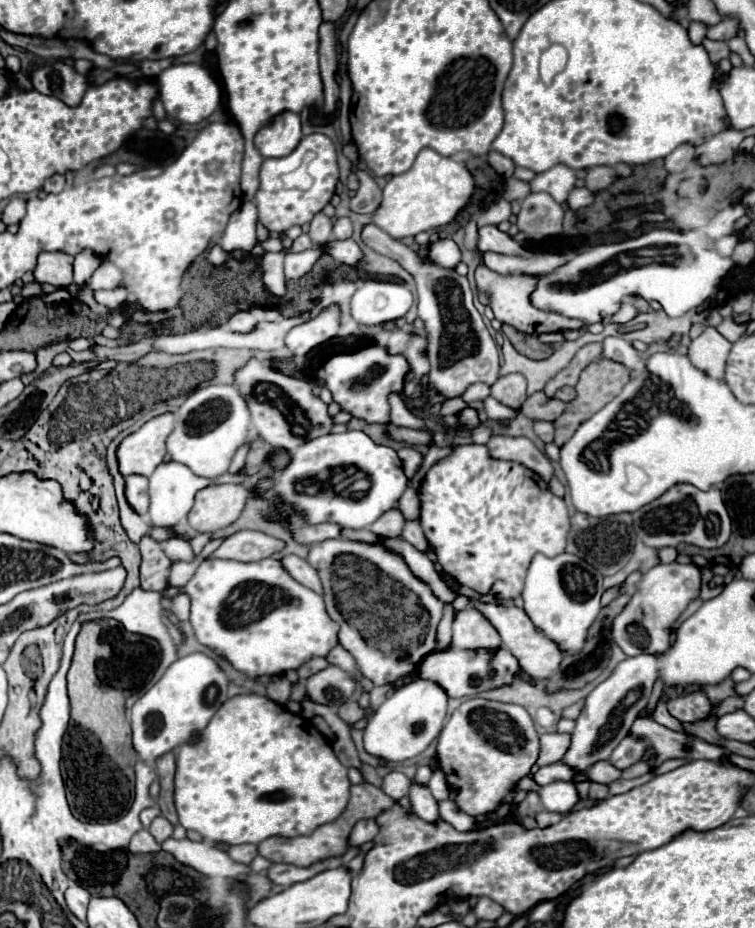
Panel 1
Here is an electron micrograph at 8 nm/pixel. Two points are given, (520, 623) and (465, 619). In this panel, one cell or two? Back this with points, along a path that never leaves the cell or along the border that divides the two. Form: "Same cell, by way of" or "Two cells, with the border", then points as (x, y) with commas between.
Two cells, with the border (473, 604), (490, 620), (492, 626), (498, 630), (501, 645)

